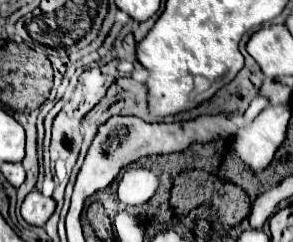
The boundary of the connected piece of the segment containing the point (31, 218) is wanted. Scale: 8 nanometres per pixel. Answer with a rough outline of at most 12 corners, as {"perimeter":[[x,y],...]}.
{"perimeter":[[27,194],[21,216],[27,224],[45,226],[55,200]]}

